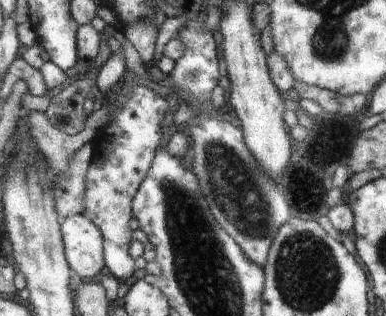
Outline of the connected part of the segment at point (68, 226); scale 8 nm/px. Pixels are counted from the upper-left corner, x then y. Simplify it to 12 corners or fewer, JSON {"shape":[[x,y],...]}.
{"shape":[[84,214],[61,226],[73,274],[85,283],[108,267],[105,237]]}

